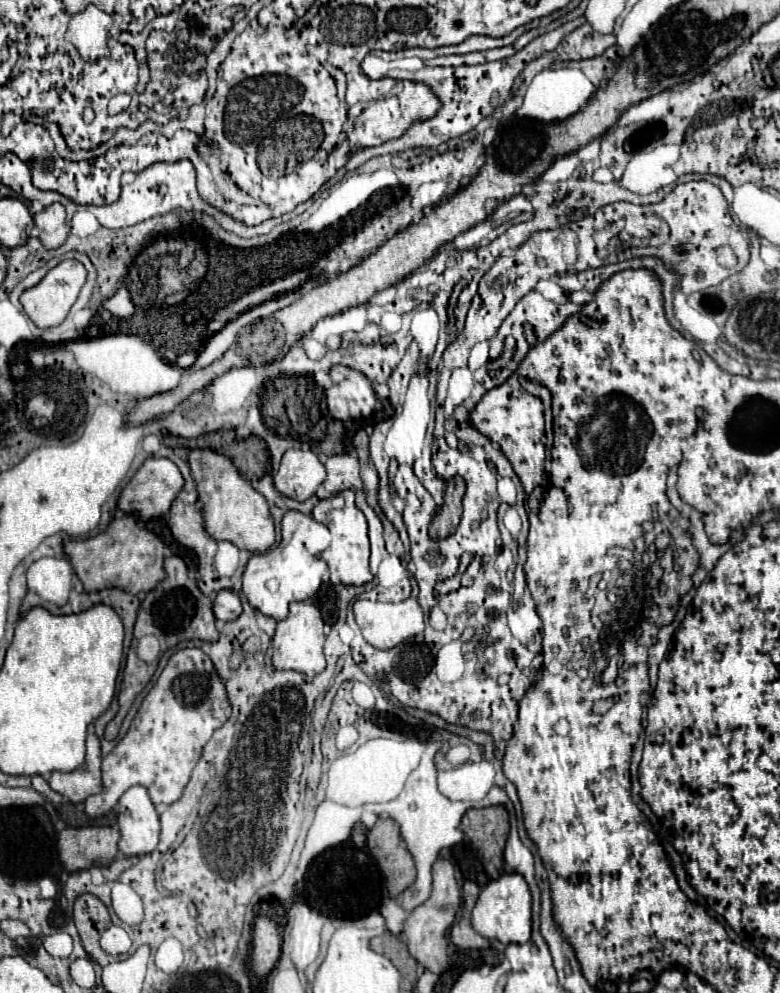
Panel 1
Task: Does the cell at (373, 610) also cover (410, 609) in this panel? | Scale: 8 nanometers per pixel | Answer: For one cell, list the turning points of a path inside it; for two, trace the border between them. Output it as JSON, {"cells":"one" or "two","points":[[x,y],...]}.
{"cells":"one","points":[[392,611]]}

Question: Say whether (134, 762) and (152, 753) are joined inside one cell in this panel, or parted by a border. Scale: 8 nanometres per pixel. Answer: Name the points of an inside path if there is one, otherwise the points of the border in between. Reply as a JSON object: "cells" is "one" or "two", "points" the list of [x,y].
{"cells":"one","points":[[142,758]]}

